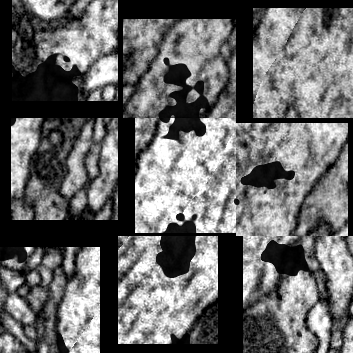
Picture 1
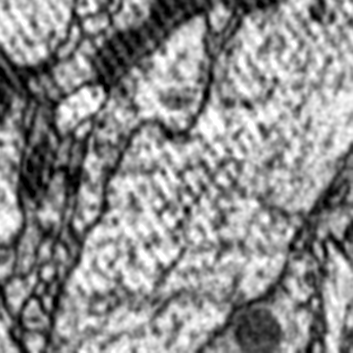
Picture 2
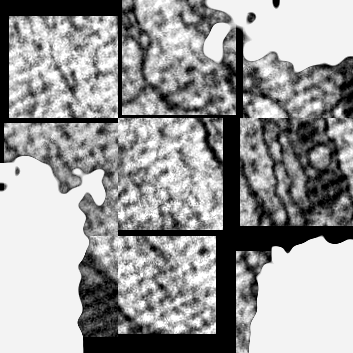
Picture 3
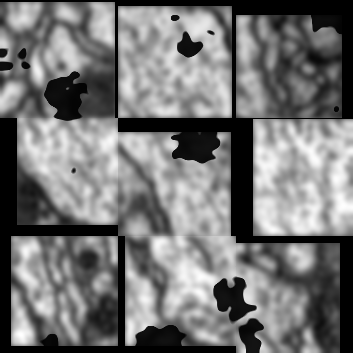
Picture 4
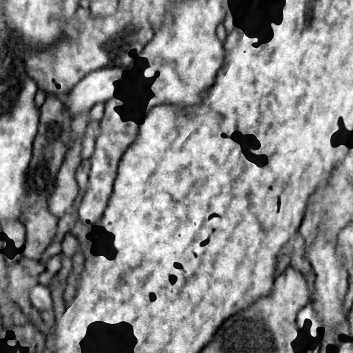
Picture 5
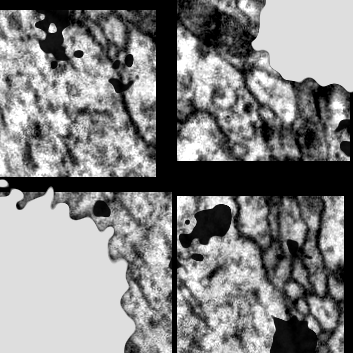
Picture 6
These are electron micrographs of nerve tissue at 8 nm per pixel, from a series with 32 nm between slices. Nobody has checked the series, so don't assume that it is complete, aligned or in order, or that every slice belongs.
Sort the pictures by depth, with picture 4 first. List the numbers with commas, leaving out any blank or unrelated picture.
4, 3, 1, 5, 2, 6

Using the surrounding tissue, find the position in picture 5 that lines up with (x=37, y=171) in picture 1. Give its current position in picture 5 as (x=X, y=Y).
(x=28, y=186)

